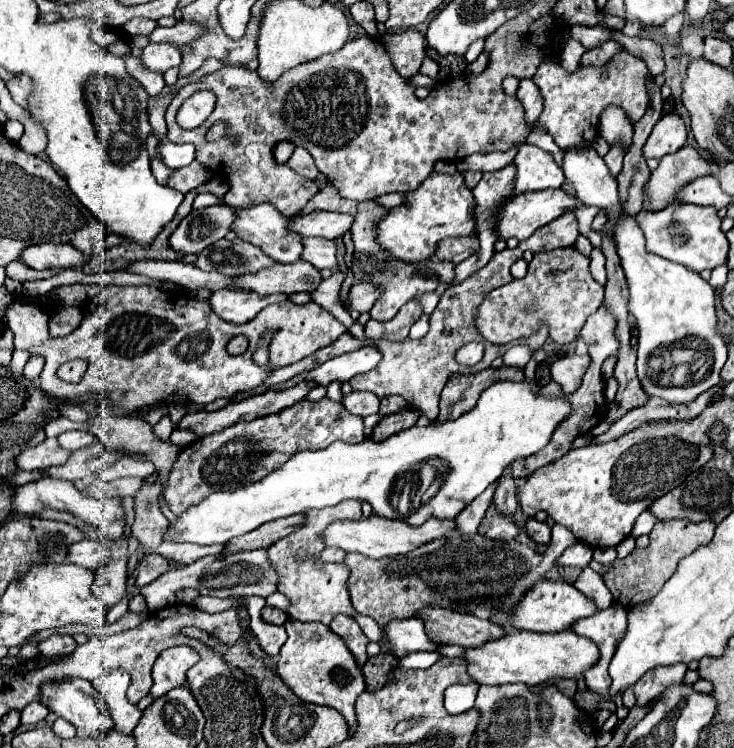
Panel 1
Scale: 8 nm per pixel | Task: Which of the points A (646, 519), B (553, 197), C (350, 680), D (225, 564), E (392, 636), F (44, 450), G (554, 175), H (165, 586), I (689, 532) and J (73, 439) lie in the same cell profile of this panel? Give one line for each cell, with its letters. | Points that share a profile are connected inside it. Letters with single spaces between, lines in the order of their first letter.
A
B
C
D H
E
F
G
I
J

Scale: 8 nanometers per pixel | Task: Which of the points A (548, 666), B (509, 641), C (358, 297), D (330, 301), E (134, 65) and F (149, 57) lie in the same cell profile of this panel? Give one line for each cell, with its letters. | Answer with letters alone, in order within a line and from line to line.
A B
C
D
E
F

